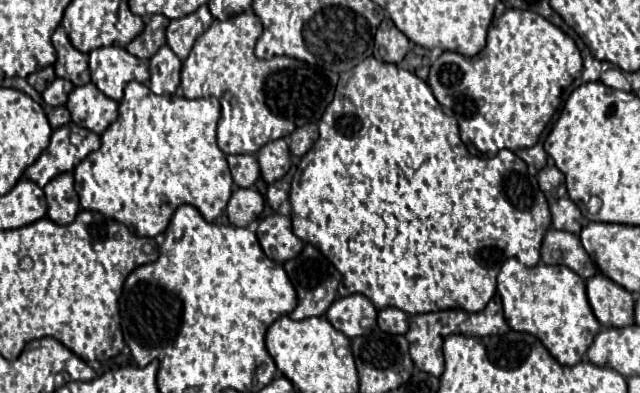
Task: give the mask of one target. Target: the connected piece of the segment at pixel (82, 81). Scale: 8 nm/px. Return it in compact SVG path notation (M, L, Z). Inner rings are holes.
M58 27L56 33L52 35L52 45L56 49L56 75L62 79L72 81L74 85L86 85L90 83L90 69L88 69L88 55L80 53L78 49L72 47L64 27Z

